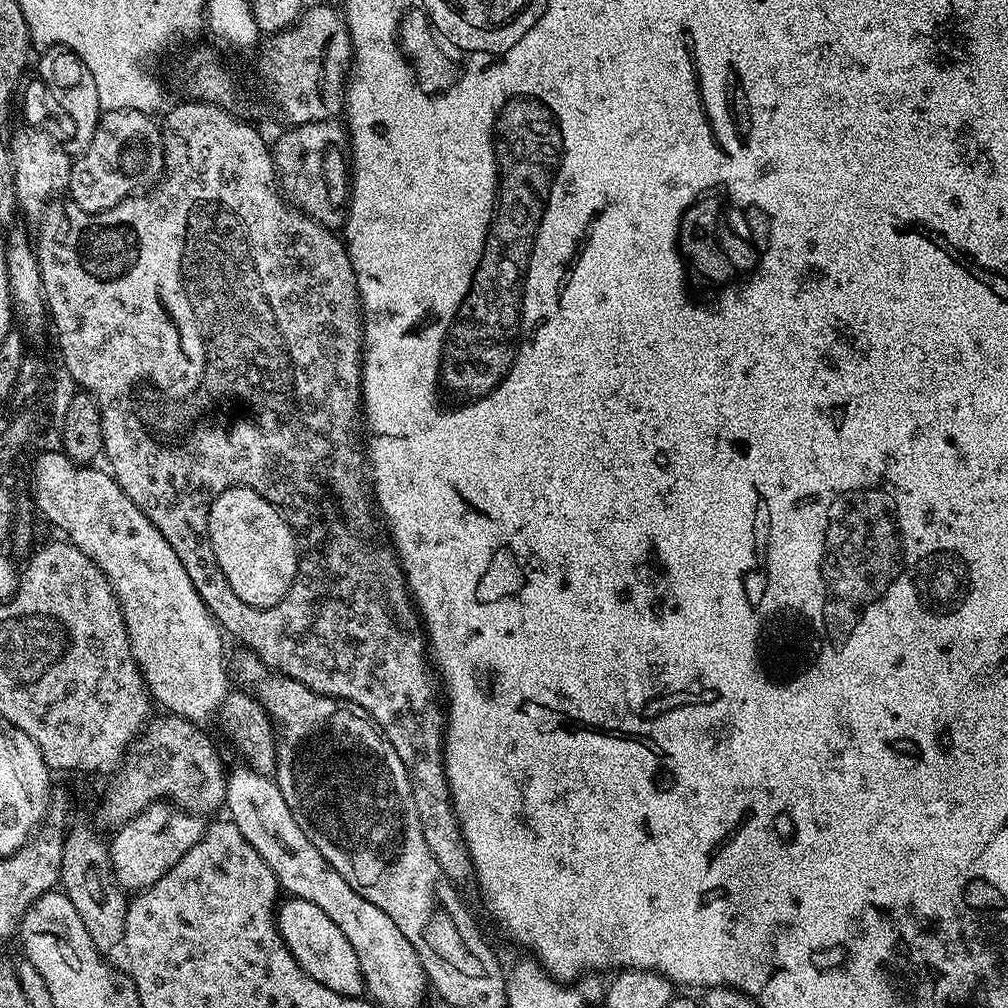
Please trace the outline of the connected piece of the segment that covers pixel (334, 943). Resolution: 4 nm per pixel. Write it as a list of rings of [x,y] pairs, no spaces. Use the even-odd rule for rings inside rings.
[[[297,896],[285,901],[285,904],[283,901],[279,905],[276,912],[276,929],[279,930],[284,945],[288,947],[302,971],[338,994],[363,997],[366,989],[358,954],[354,946],[350,946],[346,934],[342,934],[342,930],[334,926],[334,918],[330,918],[326,910],[314,906],[314,902],[306,902]]]

